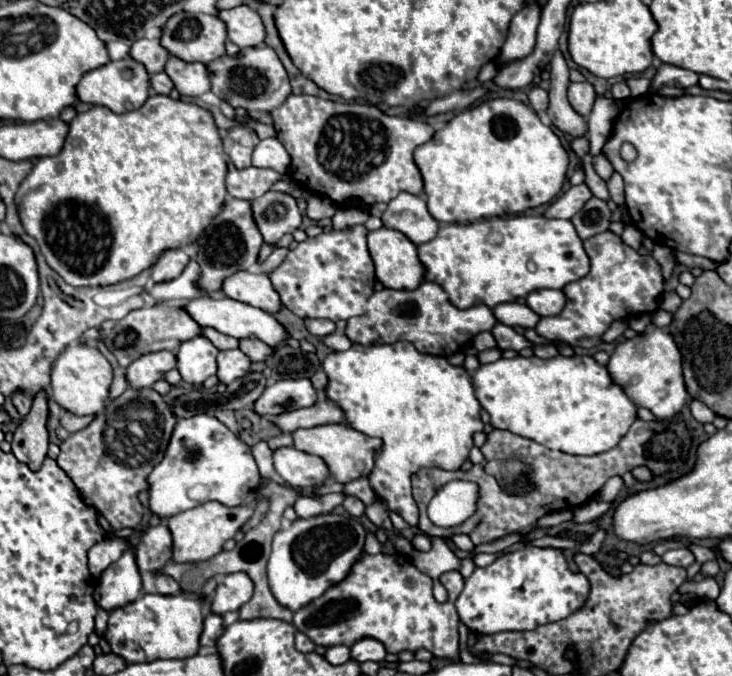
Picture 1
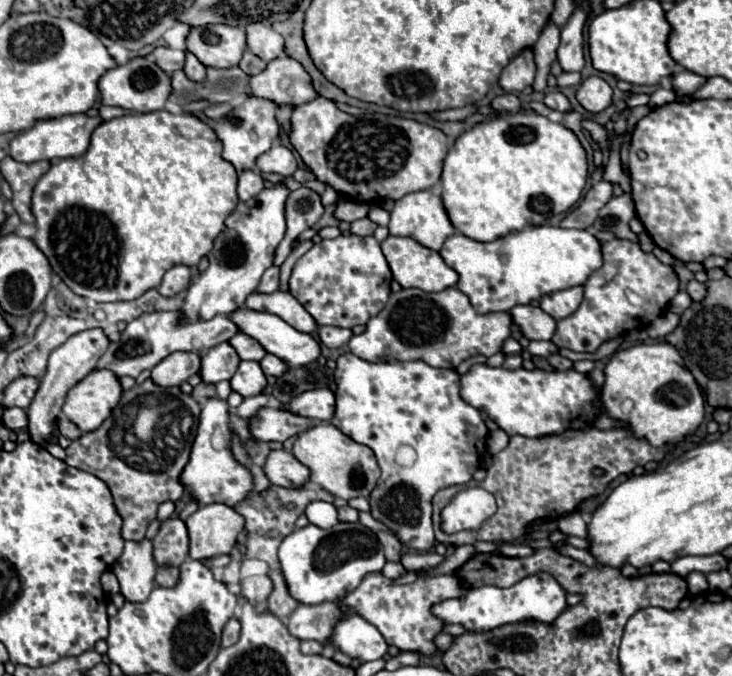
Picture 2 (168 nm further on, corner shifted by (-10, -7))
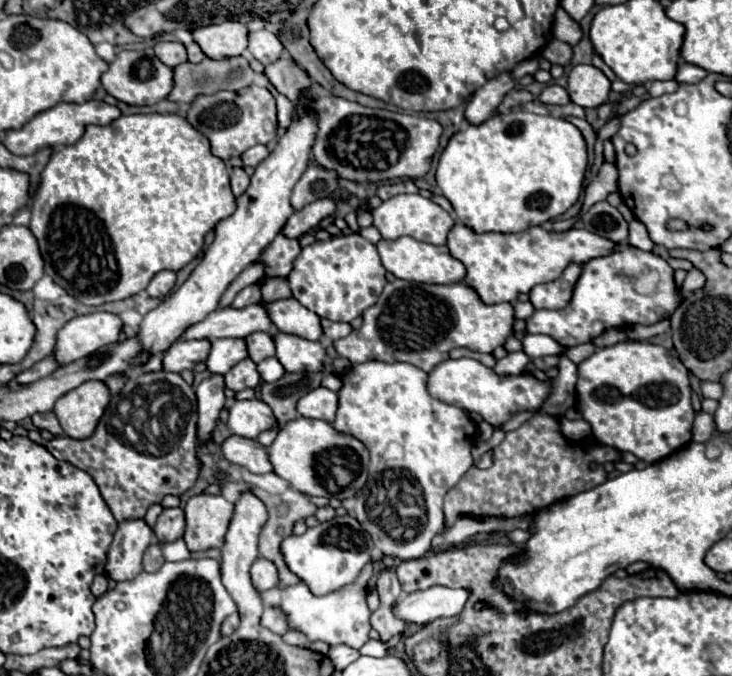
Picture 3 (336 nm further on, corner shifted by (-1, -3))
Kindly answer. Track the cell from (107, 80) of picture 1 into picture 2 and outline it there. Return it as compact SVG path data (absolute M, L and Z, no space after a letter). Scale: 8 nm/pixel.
M152 55L136 57L128 65L114 67L114 69L106 71L106 75L102 75L98 87L100 87L100 95L102 95L104 105L116 105L116 107L130 109L130 111L140 111L140 113L164 109L164 103L166 103L166 99L168 99L168 95L172 91L170 75L166 75L154 63Z

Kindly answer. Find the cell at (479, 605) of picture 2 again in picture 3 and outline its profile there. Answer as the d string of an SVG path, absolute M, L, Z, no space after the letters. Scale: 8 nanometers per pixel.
M429 587L425 591L403 595L397 601L397 607L393 609L393 613L407 623L427 625L435 619L459 615L467 599L469 599L469 589Z

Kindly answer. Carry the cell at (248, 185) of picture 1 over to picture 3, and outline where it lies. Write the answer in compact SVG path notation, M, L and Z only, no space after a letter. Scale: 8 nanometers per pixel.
M235 167L233 173L231 173L231 189L233 189L233 195L239 197L247 187L249 187L249 175L243 169Z

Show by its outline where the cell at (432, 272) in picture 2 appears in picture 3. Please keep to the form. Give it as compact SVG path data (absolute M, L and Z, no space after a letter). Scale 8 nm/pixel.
M399 237L393 241L381 239L377 243L377 251L381 257L383 267L393 273L399 279L405 281L415 281L415 283L441 283L441 285L449 285L449 283L459 283L465 277L465 267L461 261L453 259L449 255L449 249L445 245L437 247L431 243L423 243L417 241L413 237Z

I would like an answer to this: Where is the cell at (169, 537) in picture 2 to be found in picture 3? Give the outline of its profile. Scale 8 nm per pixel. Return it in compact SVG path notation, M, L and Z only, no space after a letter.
M179 507L163 509L163 513L159 515L159 519L153 527L153 533L159 543L173 543L173 541L181 539L185 533L183 509L179 509Z

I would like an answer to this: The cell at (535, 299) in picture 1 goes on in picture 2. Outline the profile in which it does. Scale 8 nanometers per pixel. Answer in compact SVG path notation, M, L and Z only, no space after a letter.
M578 285L578 287L570 287L564 291L544 295L540 299L540 309L558 321L558 319L572 315L578 309L580 301L582 301L582 287Z

